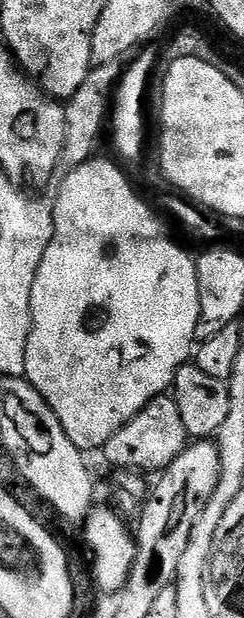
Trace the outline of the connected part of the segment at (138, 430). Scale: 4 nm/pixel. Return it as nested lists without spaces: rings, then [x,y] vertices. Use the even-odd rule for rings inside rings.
[[[160,398],[151,401],[109,442],[103,445],[101,455],[115,467],[115,470],[137,472],[140,474],[158,474],[167,468],[187,448],[189,437],[185,430],[185,422],[181,422],[181,414],[177,410],[174,399]]]

